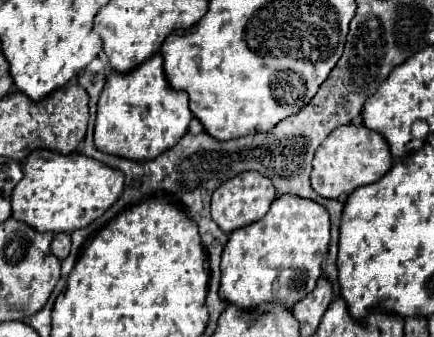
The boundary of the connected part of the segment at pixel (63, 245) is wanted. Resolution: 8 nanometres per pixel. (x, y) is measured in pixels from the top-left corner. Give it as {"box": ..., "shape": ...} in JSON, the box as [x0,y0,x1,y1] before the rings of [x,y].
{"box":[52,232,70,260],"shape":[[[58,232],[54,234],[54,240],[52,240],[52,252],[56,258],[64,260],[68,254],[70,254],[70,236],[66,232]]]}

